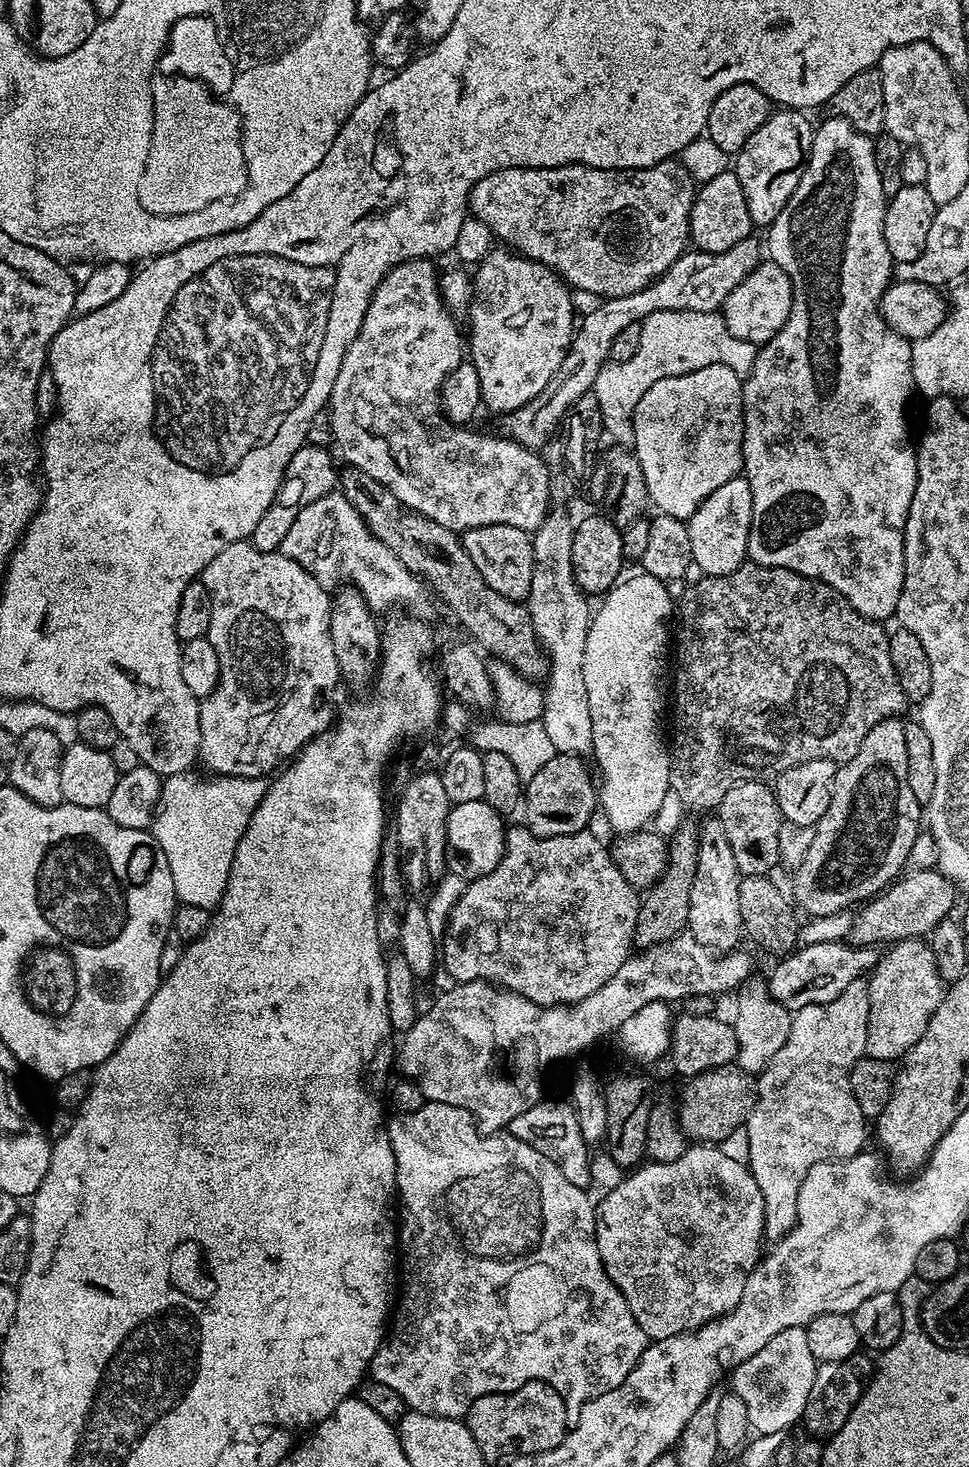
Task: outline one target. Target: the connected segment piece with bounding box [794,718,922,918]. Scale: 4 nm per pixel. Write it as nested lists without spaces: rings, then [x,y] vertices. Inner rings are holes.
[[[900,718],[878,722],[878,726],[874,726],[874,730],[870,730],[870,734],[866,734],[862,746],[858,746],[858,754],[854,754],[854,758],[850,758],[836,769],[830,806],[826,810],[826,814],[814,825],[815,834],[813,842],[810,843],[810,850],[807,850],[806,858],[803,859],[802,864],[794,870],[794,876],[796,876],[796,896],[794,892],[794,900],[801,909],[804,907],[809,912],[809,917],[819,918],[834,915],[836,912],[851,909],[853,907],[851,904],[856,904],[859,900],[868,902],[873,897],[881,895],[905,871],[904,863],[907,862],[908,855],[911,854],[912,847],[916,844],[916,835],[919,834],[920,828],[922,832],[922,806],[918,802],[918,798],[914,798],[914,794],[911,794],[909,790],[910,782],[906,779],[906,730],[904,726],[905,721]]]

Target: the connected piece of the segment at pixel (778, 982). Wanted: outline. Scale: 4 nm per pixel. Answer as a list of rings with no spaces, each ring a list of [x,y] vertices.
[[[824,941],[817,944],[804,944],[797,947],[784,960],[772,976],[767,977],[768,988],[772,991],[772,999],[779,1002],[783,1008],[795,1010],[811,1004],[834,1002],[850,982],[861,979],[865,974],[880,963],[882,956],[875,947],[857,947],[848,942]]]

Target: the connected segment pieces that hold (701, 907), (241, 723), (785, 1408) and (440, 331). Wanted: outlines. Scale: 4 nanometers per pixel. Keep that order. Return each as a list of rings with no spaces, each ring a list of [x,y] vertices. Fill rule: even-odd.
[[[718,818],[699,825],[700,845],[697,852],[697,872],[690,886],[689,920],[687,931],[702,946],[717,954],[730,952],[741,947],[740,936],[745,935],[742,922],[742,906],[738,906],[741,875],[738,862],[734,862],[734,850],[730,850],[730,838],[722,830]]]
[[[239,540],[230,546],[226,546],[226,550],[222,550],[222,554],[218,554],[218,558],[214,558],[211,568],[207,569],[206,576],[210,581],[208,593],[212,603],[210,630],[207,637],[214,646],[215,652],[218,653],[220,677],[218,678],[216,689],[205,700],[200,701],[200,755],[198,760],[201,765],[204,763],[209,768],[209,770],[207,769],[209,773],[217,776],[255,776],[264,778],[269,775],[267,772],[273,771],[272,773],[275,773],[281,765],[291,761],[305,744],[309,744],[315,736],[327,731],[330,726],[327,710],[320,708],[320,699],[336,683],[339,682],[340,684],[342,680],[338,670],[338,658],[334,658],[334,642],[330,642],[332,596],[329,589],[322,587],[318,582],[318,578],[314,578],[309,572],[302,570],[302,566],[298,566],[298,562],[286,558],[279,550],[275,552],[258,550],[248,540]]]
[[[791,1328],[774,1334],[774,1338],[770,1338],[770,1342],[766,1342],[766,1346],[762,1346],[762,1350],[758,1350],[758,1354],[750,1354],[750,1358],[746,1358],[746,1362],[731,1369],[731,1391],[742,1398],[744,1405],[746,1405],[749,1426],[753,1433],[759,1435],[775,1434],[779,1431],[795,1429],[803,1421],[806,1400],[813,1387],[817,1365],[818,1362],[814,1358],[814,1354],[810,1354],[810,1345],[806,1339],[804,1328]]]
[[[425,258],[422,260],[407,260],[401,264],[393,266],[389,272],[382,278],[382,282],[374,291],[372,291],[372,297],[370,298],[370,306],[366,308],[366,318],[362,318],[362,326],[356,331],[354,342],[348,343],[348,349],[346,354],[341,356],[340,365],[338,366],[338,378],[332,380],[332,392],[326,397],[326,417],[332,423],[332,440],[336,443],[335,451],[340,451],[339,459],[343,461],[349,468],[358,468],[361,472],[370,474],[370,478],[374,478],[378,483],[382,483],[384,480],[384,420],[386,418],[400,418],[400,420],[406,420],[404,418],[404,412],[406,408],[410,408],[412,416],[410,420],[422,420],[424,416],[424,424],[430,420],[430,422],[438,422],[434,420],[434,402],[440,402],[440,387],[446,382],[446,378],[450,373],[458,367],[460,363],[465,359],[466,344],[462,339],[462,332],[456,329],[456,324],[453,313],[444,304],[444,298],[440,295],[440,278],[438,275],[438,268],[435,268],[431,259]]]

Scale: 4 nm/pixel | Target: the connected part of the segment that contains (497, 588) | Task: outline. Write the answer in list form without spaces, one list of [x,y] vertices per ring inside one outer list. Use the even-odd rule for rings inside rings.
[[[496,523],[490,526],[469,528],[461,533],[460,537],[461,544],[488,588],[504,598],[523,603],[530,592],[533,576],[533,537],[531,533],[519,530],[516,526]]]

